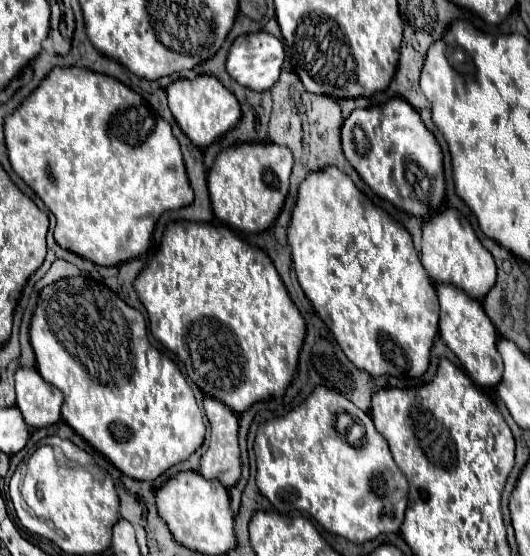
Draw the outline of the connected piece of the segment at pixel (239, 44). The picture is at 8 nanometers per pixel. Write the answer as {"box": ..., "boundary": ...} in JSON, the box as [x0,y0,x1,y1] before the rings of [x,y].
{"box":[227,32,285,92],"boundary":[[[267,32],[243,34],[243,36],[235,38],[235,42],[229,48],[229,54],[227,54],[227,72],[241,86],[247,86],[247,88],[251,88],[255,92],[263,92],[263,90],[269,90],[277,82],[281,66],[283,66],[283,58],[285,58],[283,44],[275,36],[271,36]]]}

